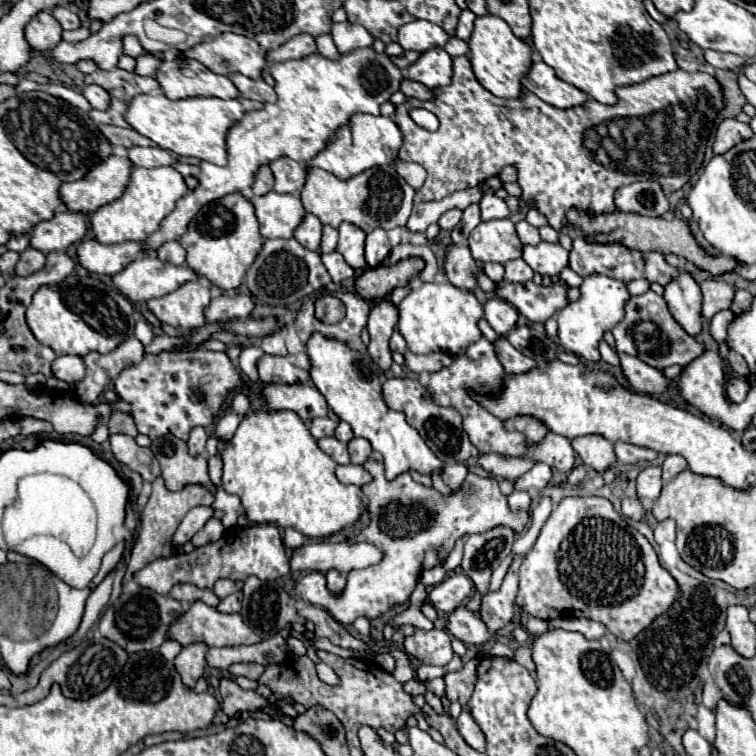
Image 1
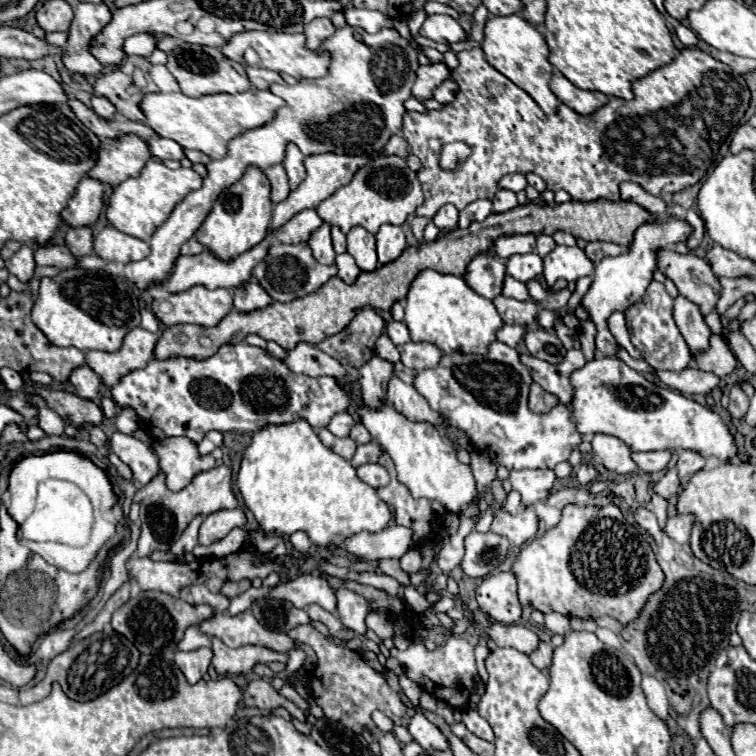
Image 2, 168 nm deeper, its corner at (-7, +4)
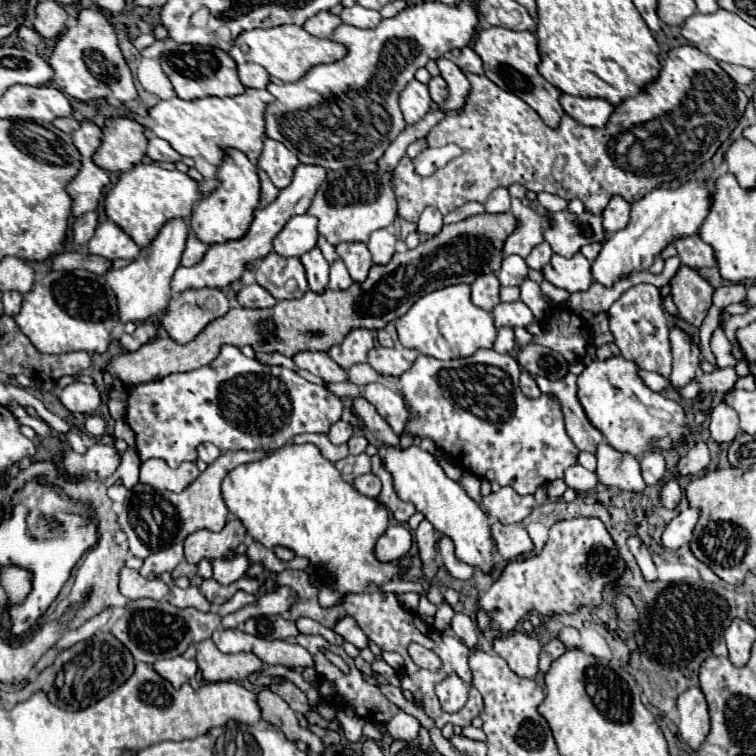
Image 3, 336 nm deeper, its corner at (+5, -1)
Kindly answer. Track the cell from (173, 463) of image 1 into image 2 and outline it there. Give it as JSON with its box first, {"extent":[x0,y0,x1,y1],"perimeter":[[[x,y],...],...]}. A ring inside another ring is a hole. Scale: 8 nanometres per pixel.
{"extent":[154,437,216,491],"perimeter":[[[166,437],[164,441],[154,441],[154,451],[160,457],[160,467],[166,473],[166,485],[172,491],[180,491],[184,489],[194,475],[204,473],[214,469],[216,461],[212,455],[200,455],[196,449],[194,441],[188,441],[188,437]]]}

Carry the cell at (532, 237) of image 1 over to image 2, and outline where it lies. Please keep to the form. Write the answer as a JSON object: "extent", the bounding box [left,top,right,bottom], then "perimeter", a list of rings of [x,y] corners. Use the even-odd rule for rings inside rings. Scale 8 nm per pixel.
{"extent":[536,233,556,257],"perimeter":[[[538,233],[536,235],[536,247],[538,247],[538,253],[540,253],[540,257],[544,257],[544,255],[548,255],[554,247],[556,247],[556,243],[554,243],[554,239],[550,237],[550,235],[544,235],[544,233]]]}

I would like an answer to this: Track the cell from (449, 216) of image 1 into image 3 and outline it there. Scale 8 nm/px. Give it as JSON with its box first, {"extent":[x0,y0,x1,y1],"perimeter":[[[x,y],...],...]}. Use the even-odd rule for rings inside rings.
{"extent":[418,208,442,236],"perimeter":[[[426,208],[418,220],[418,232],[434,236],[442,230],[442,214],[436,208]]]}

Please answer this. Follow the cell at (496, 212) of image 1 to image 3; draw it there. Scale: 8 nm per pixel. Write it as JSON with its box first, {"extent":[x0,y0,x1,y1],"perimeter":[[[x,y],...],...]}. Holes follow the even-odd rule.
{"extent":[486,188,510,212],"perimeter":[[[496,188],[486,202],[486,212],[508,212],[508,210],[510,210],[508,188]]]}

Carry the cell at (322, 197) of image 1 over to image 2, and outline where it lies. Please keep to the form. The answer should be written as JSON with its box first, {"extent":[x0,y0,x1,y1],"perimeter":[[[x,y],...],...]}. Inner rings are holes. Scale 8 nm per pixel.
{"extent":[316,155,424,233],"perimeter":[[[390,155],[372,159],[368,165],[358,169],[354,179],[346,187],[340,187],[334,195],[324,199],[316,207],[316,211],[326,223],[338,225],[342,233],[348,233],[356,225],[364,227],[370,233],[376,233],[384,223],[402,225],[422,203],[424,193],[420,189],[416,173],[406,165],[404,159]]]}

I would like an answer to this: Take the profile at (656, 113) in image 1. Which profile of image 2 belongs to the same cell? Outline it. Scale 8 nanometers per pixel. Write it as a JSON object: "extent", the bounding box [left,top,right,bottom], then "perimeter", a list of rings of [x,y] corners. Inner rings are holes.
{"extent":[402,47,750,217],"perimeter":[[[480,47],[458,53],[458,67],[452,69],[452,79],[458,85],[456,101],[444,105],[438,111],[408,111],[404,115],[402,137],[408,141],[412,153],[422,163],[418,179],[422,183],[426,201],[416,209],[416,215],[424,217],[434,217],[438,209],[448,203],[464,209],[476,199],[492,199],[498,179],[508,173],[536,173],[544,179],[550,191],[564,189],[576,201],[618,201],[618,185],[622,181],[640,183],[652,195],[672,195],[696,185],[712,169],[722,141],[726,141],[728,135],[740,125],[740,119],[744,117],[750,101],[746,81],[728,69],[728,65],[712,59],[698,47],[682,49],[672,63],[634,81],[634,99],[624,101],[610,97],[606,105],[590,115],[580,115],[562,103],[558,105],[556,113],[546,115],[528,93],[524,93],[510,79],[488,65]],[[454,141],[466,143],[472,153],[468,159],[460,161],[456,169],[440,169],[442,147]]]}

